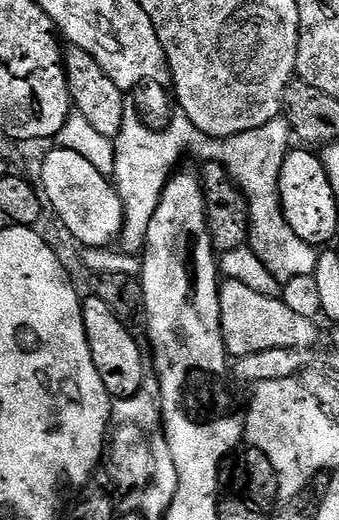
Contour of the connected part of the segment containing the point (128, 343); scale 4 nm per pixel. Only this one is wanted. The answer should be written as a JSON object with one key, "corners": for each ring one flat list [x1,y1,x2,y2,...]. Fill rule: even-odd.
{"corners":[[94,294,88,295,82,301,83,325,85,338,89,346,89,354,93,358,93,366,97,370,99,380,105,386,108,397,116,401,127,400,144,387,143,384,143,352,135,341,136,333,125,325,97,298],[116,396,116,398,115,398]]}

